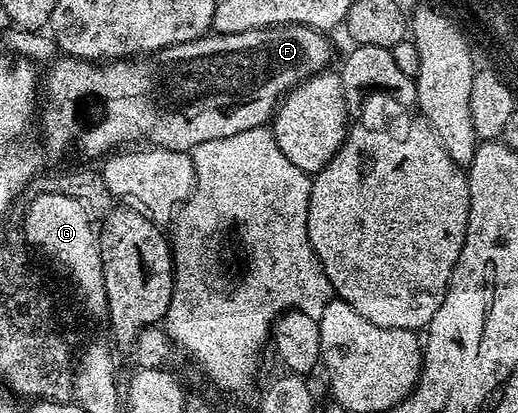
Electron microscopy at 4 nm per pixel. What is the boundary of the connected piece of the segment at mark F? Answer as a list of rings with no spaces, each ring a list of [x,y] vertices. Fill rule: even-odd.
[[[290,23],[289,25],[281,25],[280,27],[262,27],[261,29],[253,29],[252,31],[246,31],[245,33],[233,33],[232,35],[221,35],[218,33],[208,33],[203,36],[202,39],[194,39],[193,41],[185,41],[181,45],[173,45],[172,47],[166,47],[165,49],[161,49],[160,51],[156,51],[154,55],[145,55],[142,57],[132,57],[129,59],[113,59],[110,61],[92,61],[90,59],[73,59],[70,57],[59,57],[54,60],[46,68],[47,71],[47,80],[42,80],[41,87],[43,87],[47,92],[42,92],[41,95],[41,114],[37,119],[37,127],[43,130],[43,143],[41,139],[41,147],[44,152],[48,156],[51,155],[67,155],[70,151],[76,151],[79,155],[88,155],[89,158],[98,160],[100,157],[106,156],[108,153],[114,152],[116,149],[122,148],[124,145],[146,145],[148,148],[163,148],[165,150],[175,150],[175,151],[186,151],[188,153],[191,152],[194,147],[197,145],[201,145],[201,141],[217,141],[221,137],[233,137],[233,133],[245,133],[245,129],[257,129],[258,127],[270,124],[272,122],[273,116],[279,106],[283,101],[284,95],[287,92],[292,91],[294,87],[297,86],[298,83],[305,82],[308,77],[311,75],[318,75],[319,72],[328,70],[329,64],[327,63],[331,59],[331,43],[326,34],[322,31],[318,31],[317,29],[313,29],[312,27],[306,27],[305,25],[297,25],[296,23]],[[159,75],[171,75],[171,95],[175,95],[175,111],[163,111],[163,99],[159,99],[159,95],[161,93],[161,85],[159,83]]]

